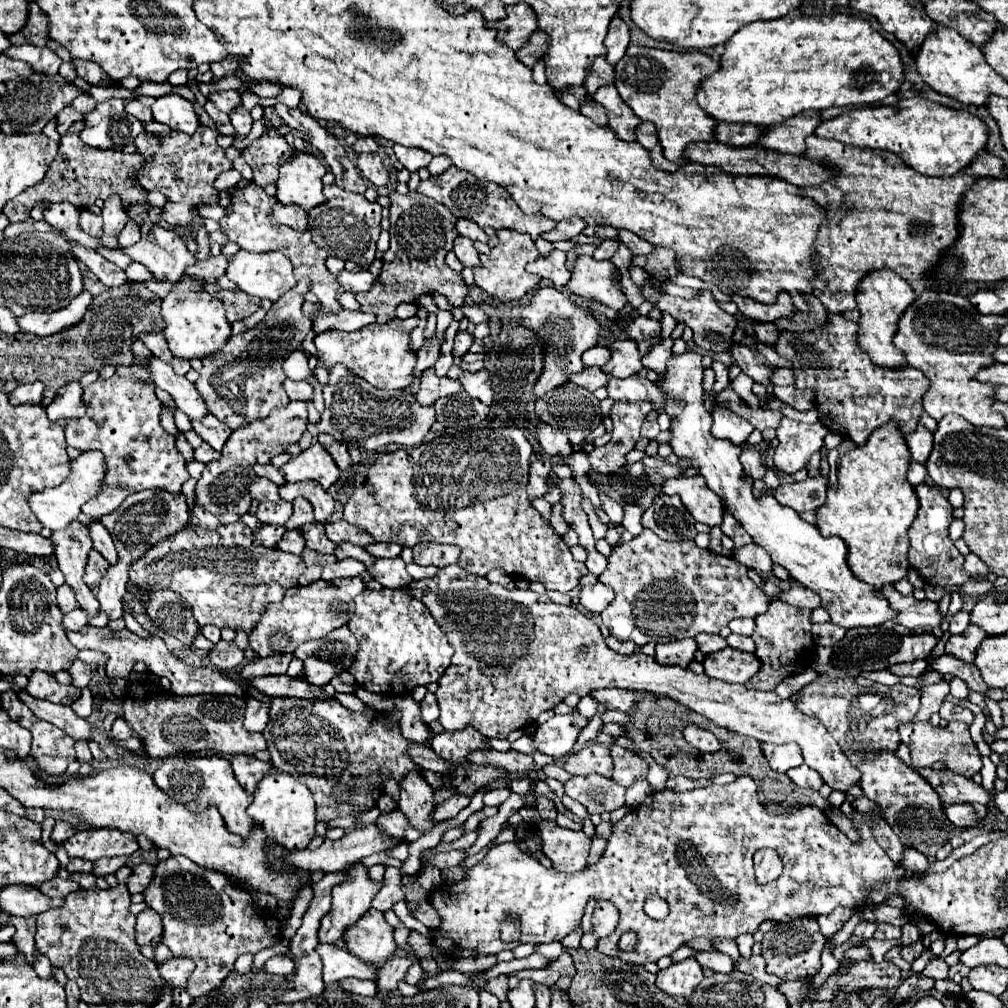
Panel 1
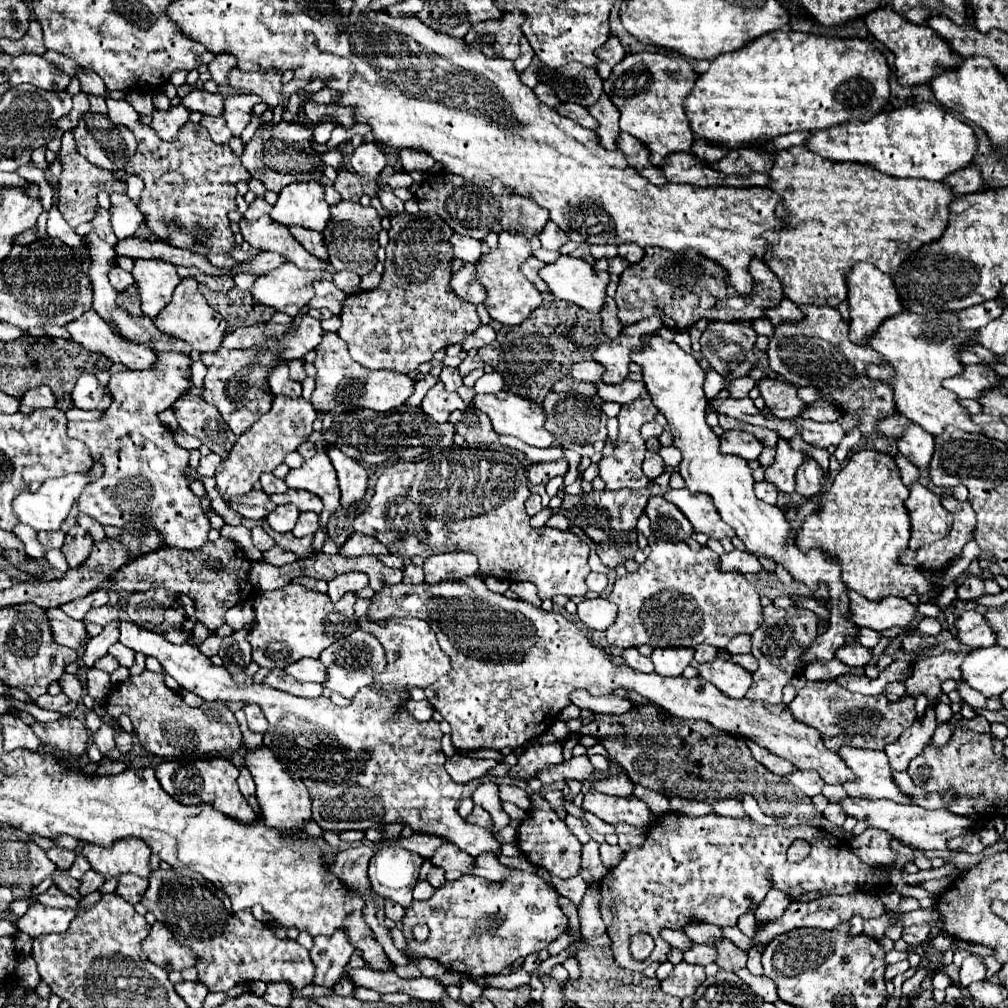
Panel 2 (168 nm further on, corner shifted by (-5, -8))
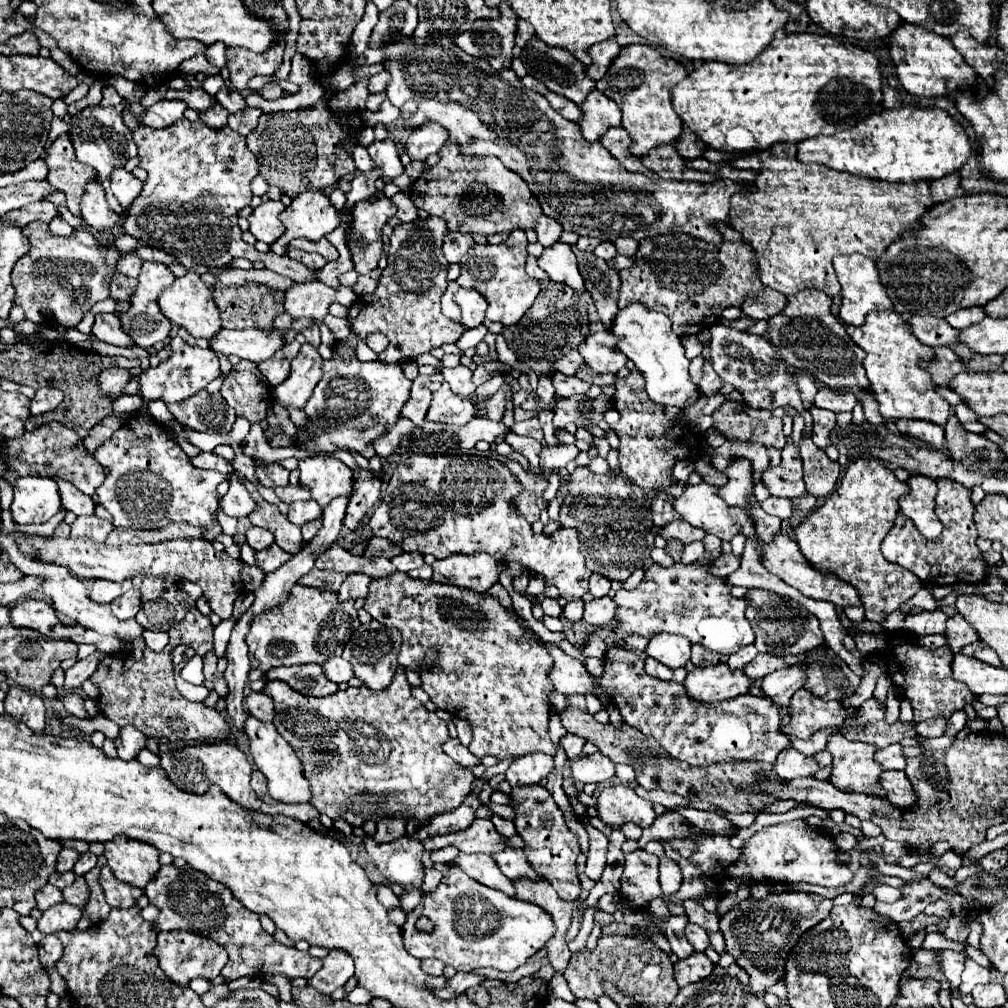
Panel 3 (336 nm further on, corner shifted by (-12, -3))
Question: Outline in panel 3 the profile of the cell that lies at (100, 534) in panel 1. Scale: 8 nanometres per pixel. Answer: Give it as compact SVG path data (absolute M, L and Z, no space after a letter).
M58 481L58 487L62 493L62 503L66 511L74 511L74 515L94 515L96 503L92 501L92 497L74 489L74 485L70 485L68 481Z

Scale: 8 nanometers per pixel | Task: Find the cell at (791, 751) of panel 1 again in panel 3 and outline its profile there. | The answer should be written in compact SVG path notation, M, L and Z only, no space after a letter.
M610 647L604 657L604 675L600 681L614 693L614 705L628 725L654 737L672 757L688 765L702 767L732 759L774 763L790 747L788 737L780 731L780 711L770 701L746 693L730 701L700 703L686 693L682 683L648 675L644 671L644 657L634 651Z

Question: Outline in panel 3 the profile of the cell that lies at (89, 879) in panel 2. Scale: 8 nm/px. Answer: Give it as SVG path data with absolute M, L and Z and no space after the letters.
M76 877L76 881L70 887L66 887L62 893L64 893L64 901L68 901L76 907L84 907L84 903L90 899L90 889L88 889L84 877Z

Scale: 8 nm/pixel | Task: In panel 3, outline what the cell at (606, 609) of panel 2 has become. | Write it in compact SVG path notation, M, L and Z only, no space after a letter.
M600 597L600 599L592 599L584 605L584 619L594 625L594 627L600 627L600 625L608 625L612 619L614 619L614 613L616 613L618 605L610 599L610 597Z

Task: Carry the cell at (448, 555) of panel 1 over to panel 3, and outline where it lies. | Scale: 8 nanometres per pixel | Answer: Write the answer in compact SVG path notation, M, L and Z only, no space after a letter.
M454 553L446 559L434 561L432 569L432 579L438 583L458 585L472 591L488 591L498 581L502 565L488 553Z

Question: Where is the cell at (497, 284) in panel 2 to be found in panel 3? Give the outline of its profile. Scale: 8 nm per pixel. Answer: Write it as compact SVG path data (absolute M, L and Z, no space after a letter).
M514 229L504 243L498 245L474 245L464 257L462 257L462 275L458 277L458 283L462 287L472 287L480 291L488 301L488 313L486 319L500 321L502 325L514 325L522 319L522 315L532 307L534 299L540 293L540 281L530 279L524 271L526 263L526 233L522 229Z

